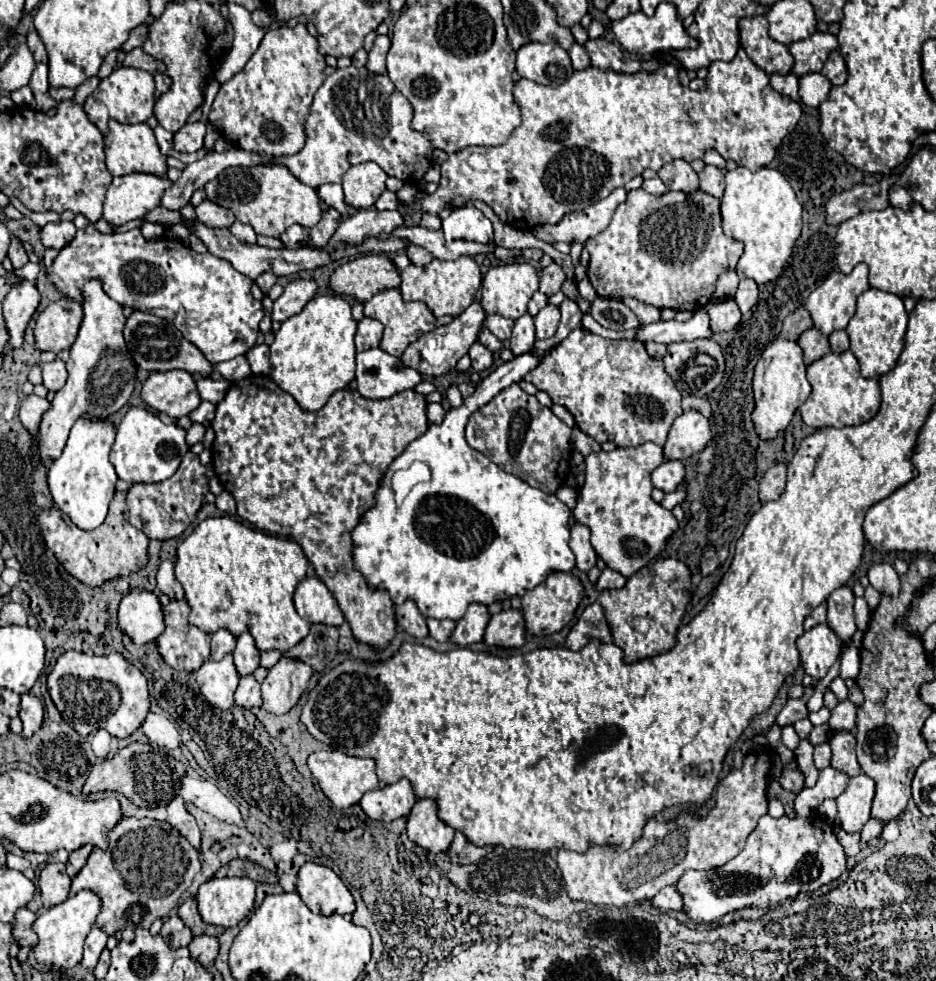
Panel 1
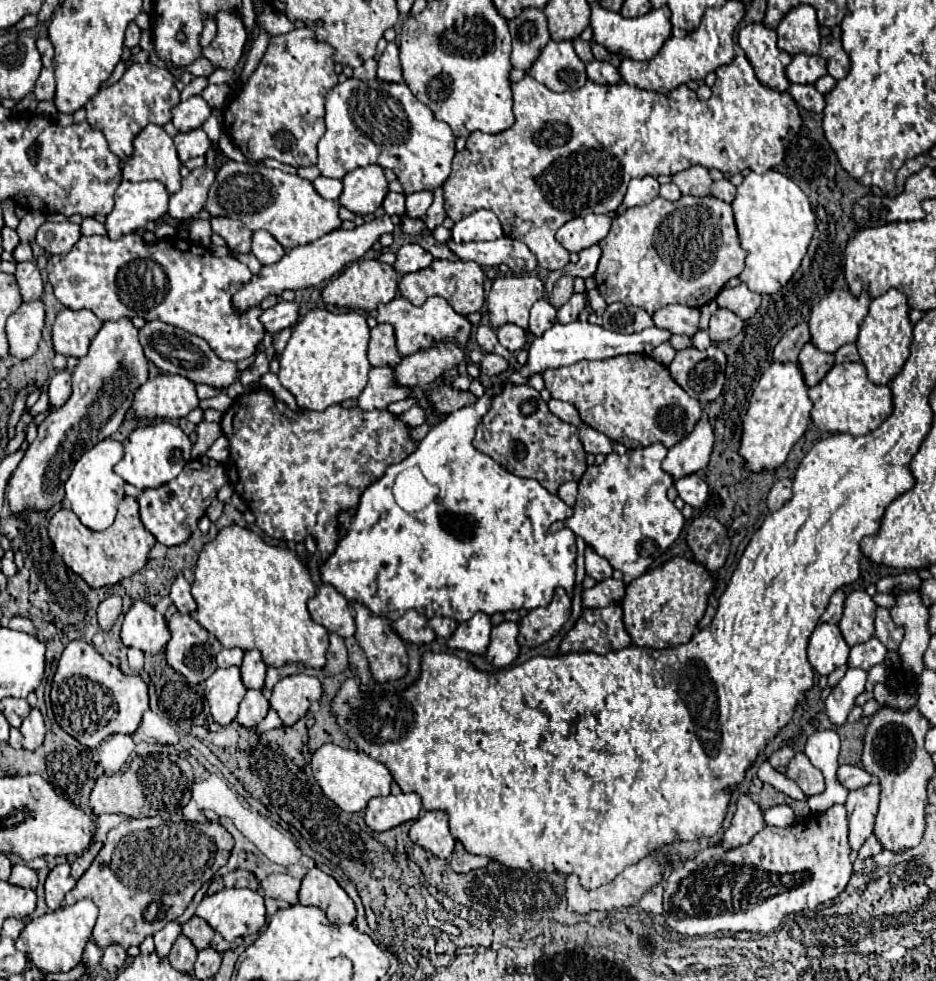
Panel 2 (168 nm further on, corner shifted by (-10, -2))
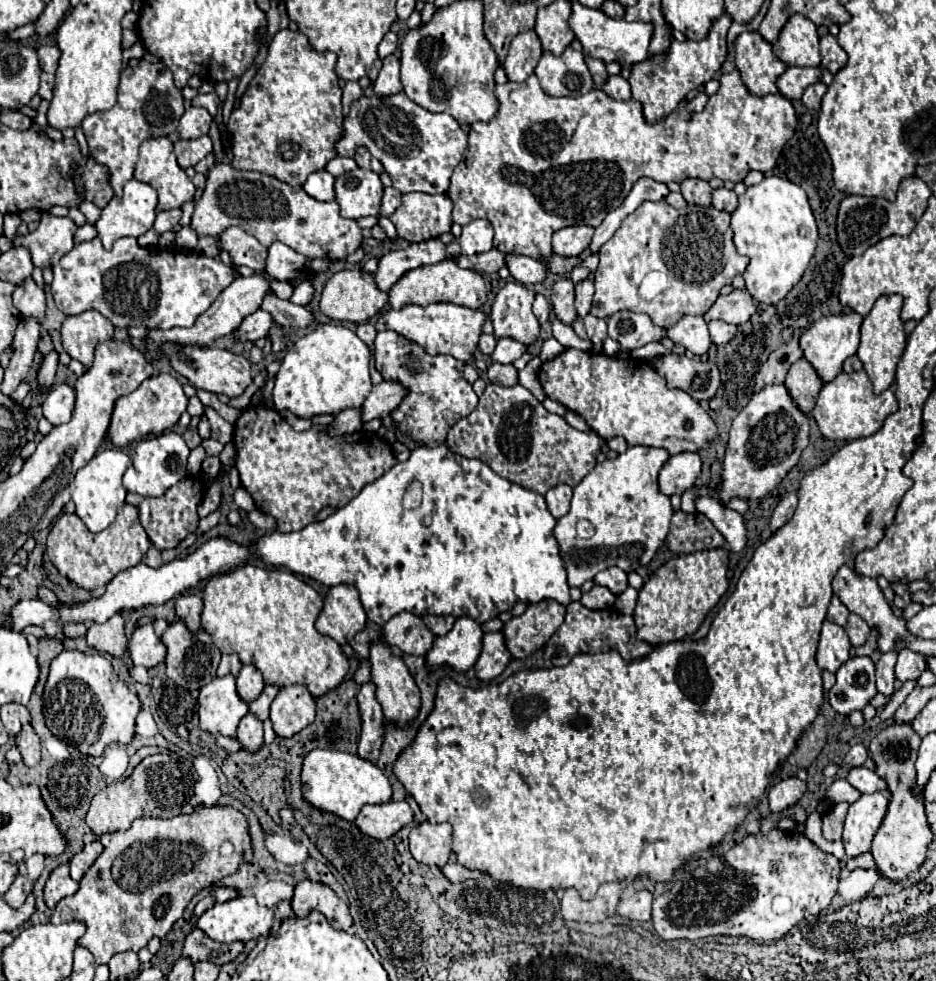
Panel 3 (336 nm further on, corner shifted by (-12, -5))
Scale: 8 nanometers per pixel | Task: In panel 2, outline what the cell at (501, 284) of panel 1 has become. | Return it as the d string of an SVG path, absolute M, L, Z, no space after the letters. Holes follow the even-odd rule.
M536 275L500 277L488 293L488 315L494 329L514 323L528 331L528 313L534 301L544 295L544 285Z

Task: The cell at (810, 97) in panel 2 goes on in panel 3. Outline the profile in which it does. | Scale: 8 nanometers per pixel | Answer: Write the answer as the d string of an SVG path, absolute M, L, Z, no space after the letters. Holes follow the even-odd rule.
M816 82L816 84L812 84L812 86L808 86L808 88L804 90L802 102L804 102L804 106L810 108L810 110L820 110L820 100L822 100L824 94L826 94L826 86L824 86L822 82Z

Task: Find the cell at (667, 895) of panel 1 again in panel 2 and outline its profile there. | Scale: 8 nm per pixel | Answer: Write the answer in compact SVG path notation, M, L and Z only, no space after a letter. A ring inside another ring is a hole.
M656 885L652 887L650 891L644 893L644 897L638 901L638 907L646 913L652 913L652 915L662 915L662 887Z

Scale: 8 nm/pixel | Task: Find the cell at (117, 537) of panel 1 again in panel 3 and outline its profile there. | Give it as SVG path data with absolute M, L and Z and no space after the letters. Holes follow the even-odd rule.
M124 504L118 510L114 524L100 534L92 534L76 514L58 516L48 534L48 554L54 566L84 590L106 586L116 574L136 566L150 546L152 542L138 520L138 508L132 504Z

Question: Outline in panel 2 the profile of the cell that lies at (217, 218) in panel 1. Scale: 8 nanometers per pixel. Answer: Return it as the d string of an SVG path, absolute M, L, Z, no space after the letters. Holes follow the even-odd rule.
M212 217L212 231L218 233L226 245L236 253L250 253L252 249L252 231L242 223L226 217Z

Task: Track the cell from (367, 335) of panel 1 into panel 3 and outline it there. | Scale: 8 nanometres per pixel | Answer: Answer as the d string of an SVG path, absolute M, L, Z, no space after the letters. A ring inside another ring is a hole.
M384 330L376 334L374 340L374 360L376 370L384 380L398 380L408 386L408 396L392 412L392 420L408 432L414 440L426 446L436 446L446 440L448 430L460 420L472 414L478 400L472 386L464 380L464 364L452 356L430 356L422 346L406 340L394 330Z

